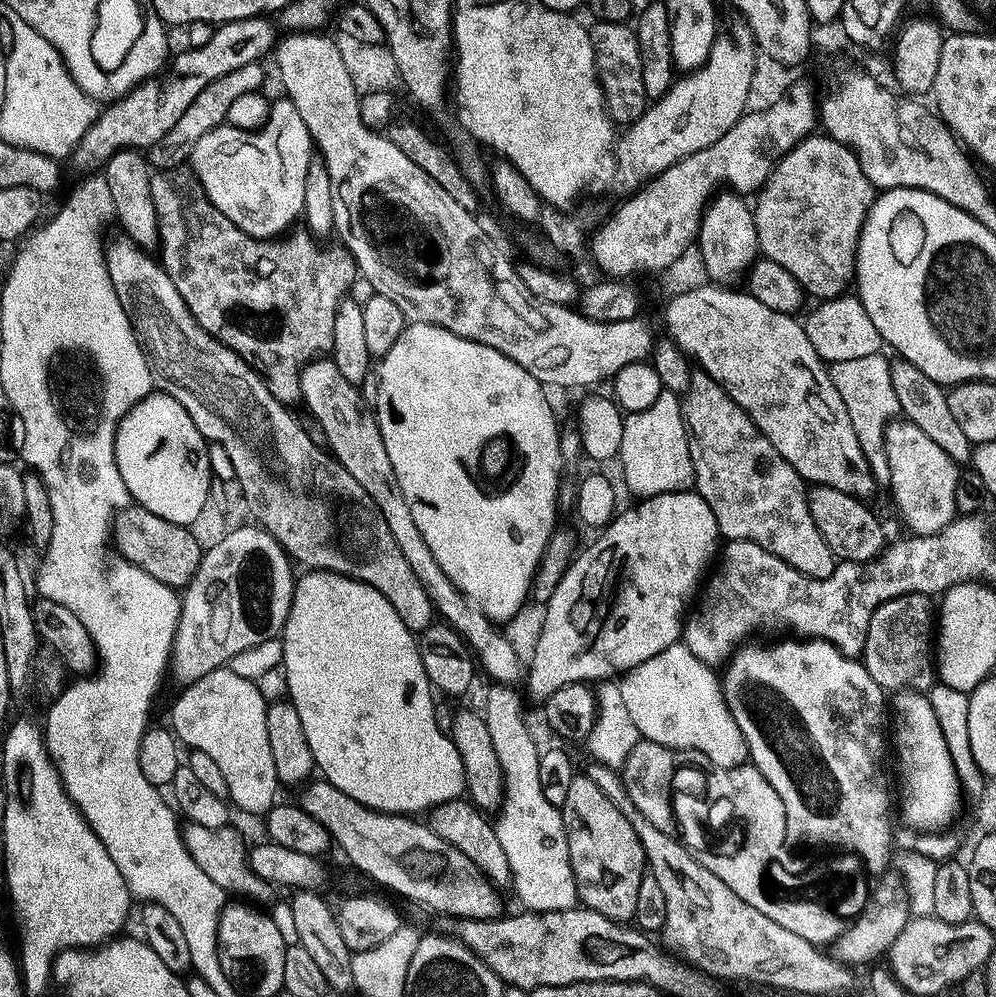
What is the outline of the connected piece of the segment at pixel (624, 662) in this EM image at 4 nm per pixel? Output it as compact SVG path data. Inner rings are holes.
M692 490L644 498L637 504L640 505L636 512L621 511L597 535L600 537L576 556L550 598L545 629L526 672L529 701L547 702L562 690L562 686L588 684L592 680L608 682L623 677L650 662L650 658L681 643L688 599L701 591L702 581L717 559L722 544L720 527L714 518L714 510L710 510L707 502Z

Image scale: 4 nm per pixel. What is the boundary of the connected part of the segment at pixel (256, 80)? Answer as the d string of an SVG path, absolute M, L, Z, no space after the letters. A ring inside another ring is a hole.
M261 63L251 64L208 86L198 96L197 101L186 110L185 117L170 130L170 134L158 146L149 149L148 159L151 167L157 171L183 167L191 159L194 147L198 146L198 142L206 134L221 127L226 122L227 114L235 101L248 93L259 93L261 91L264 78L263 65Z

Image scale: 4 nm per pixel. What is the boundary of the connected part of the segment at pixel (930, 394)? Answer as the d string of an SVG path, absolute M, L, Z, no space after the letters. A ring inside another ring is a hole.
M895 359L892 363L891 377L894 381L894 392L898 395L901 413L911 424L918 426L924 434L929 435L938 446L948 453L959 467L971 465L973 447L966 434L959 427L951 413L947 391L932 378L922 373L918 367L906 360Z

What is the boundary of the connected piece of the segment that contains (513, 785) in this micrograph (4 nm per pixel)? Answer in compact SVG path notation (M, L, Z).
M496 686L490 691L486 700L484 717L493 735L494 750L498 754L498 762L504 771L504 803L498 812L494 827L498 834L498 842L502 842L502 850L506 850L506 858L510 860L514 892L520 895L523 906L529 913L568 911L577 907L576 879L570 866L570 846L568 835L564 829L564 813L561 809L550 806L542 795L542 782L538 782L538 766L542 755L541 749L536 749L536 740L528 733L528 728L522 714L523 695L517 689L508 686Z

